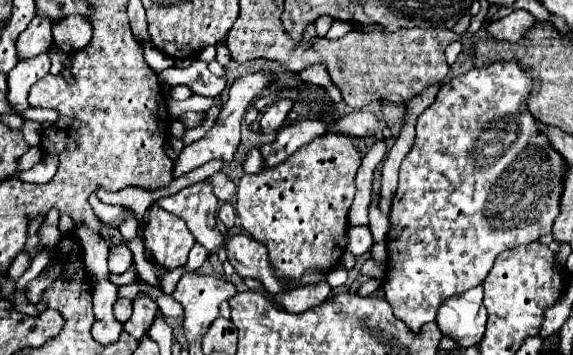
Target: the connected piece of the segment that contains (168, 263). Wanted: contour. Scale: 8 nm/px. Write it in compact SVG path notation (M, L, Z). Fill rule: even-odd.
M158 203L150 207L142 235L144 251L150 253L152 261L164 269L176 269L184 265L192 245L196 243L184 219L164 211Z

